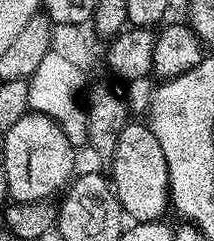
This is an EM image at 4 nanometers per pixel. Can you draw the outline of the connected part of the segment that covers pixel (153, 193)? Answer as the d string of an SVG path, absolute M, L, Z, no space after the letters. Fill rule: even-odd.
M129 122L122 134L118 134L118 146L114 146L110 179L118 202L124 207L125 217L129 221L151 224L159 221L164 211L169 211L170 189L166 154L162 154L162 146L158 146L158 138L154 138L147 123Z

